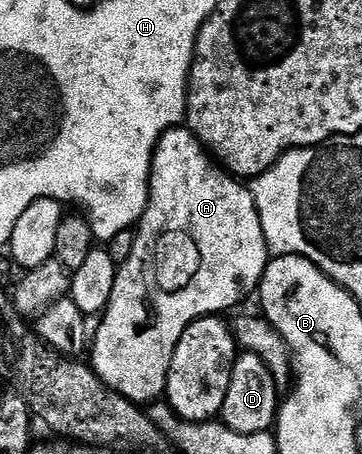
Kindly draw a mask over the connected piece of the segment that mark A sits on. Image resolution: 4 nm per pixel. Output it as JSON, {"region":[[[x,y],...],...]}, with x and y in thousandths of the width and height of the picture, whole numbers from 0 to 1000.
{"region":[[[514,278],[470,280],[439,306],[428,322],[428,337],[417,346],[417,430],[406,436],[406,458],[392,482],[378,493],[378,515],[367,553],[356,570],[323,588],[312,645],[301,654],[296,683],[282,687],[271,705],[273,722],[260,722],[257,753],[246,764],[246,806],[262,819],[265,830],[301,857],[320,861],[362,888],[409,892],[425,879],[448,881],[461,859],[461,833],[467,830],[467,804],[478,795],[478,778],[489,769],[489,751],[500,751],[500,733],[533,707],[561,703],[569,694],[613,696],[616,685],[649,676],[680,650],[707,648],[715,621],[727,617],[727,604],[743,577],[743,555],[732,531],[732,504],[721,504],[721,478],[710,469],[704,436],[691,410],[663,399],[652,388],[630,381],[586,344],[569,324]]]}

